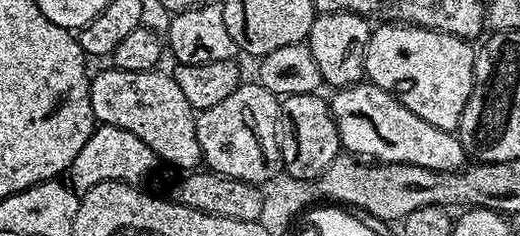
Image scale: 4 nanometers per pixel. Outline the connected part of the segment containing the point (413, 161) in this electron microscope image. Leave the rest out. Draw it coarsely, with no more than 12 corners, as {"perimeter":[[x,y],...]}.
{"perimeter":[[361,81],[331,96],[341,148],[459,171],[459,138]]}

